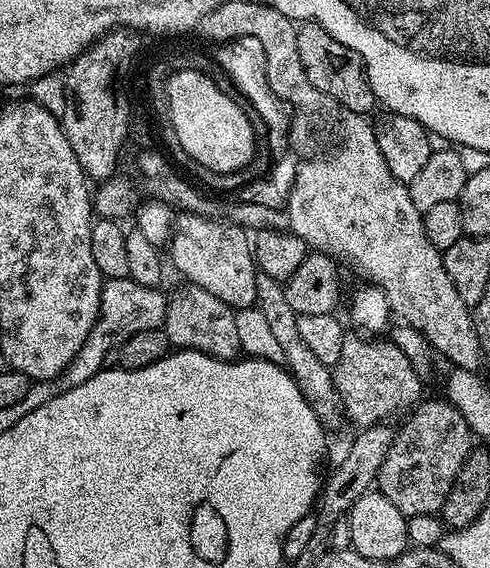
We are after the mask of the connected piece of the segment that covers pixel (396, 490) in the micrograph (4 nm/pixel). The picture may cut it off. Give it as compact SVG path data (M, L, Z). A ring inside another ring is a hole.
M426 399L404 417L405 425L396 429L387 458L383 458L383 466L377 475L376 491L391 498L407 518L440 513L471 451L471 433L463 414L459 414L448 399L440 399Z

